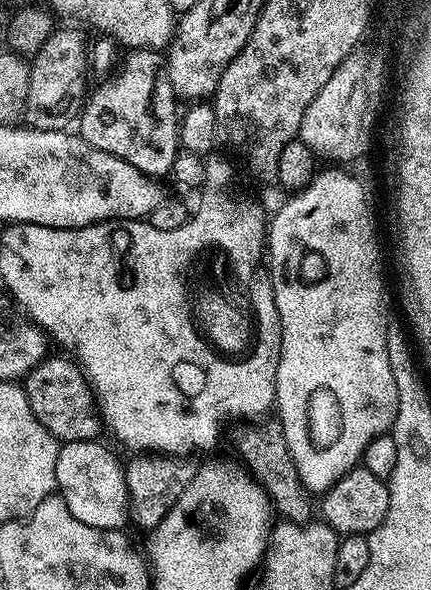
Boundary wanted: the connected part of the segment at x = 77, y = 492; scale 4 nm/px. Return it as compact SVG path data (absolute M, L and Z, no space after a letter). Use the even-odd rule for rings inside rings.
M100 441L67 442L60 447L58 459L55 461L54 478L57 481L56 493L67 504L71 516L75 520L83 520L83 524L91 524L91 528L100 530L119 530L126 525L128 494L125 488L125 472L122 463L117 463L117 458L105 446L100 446Z

